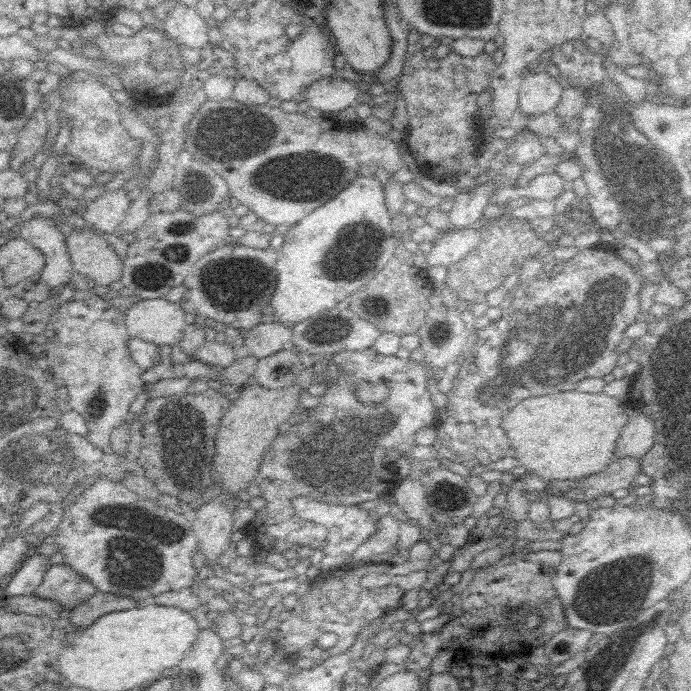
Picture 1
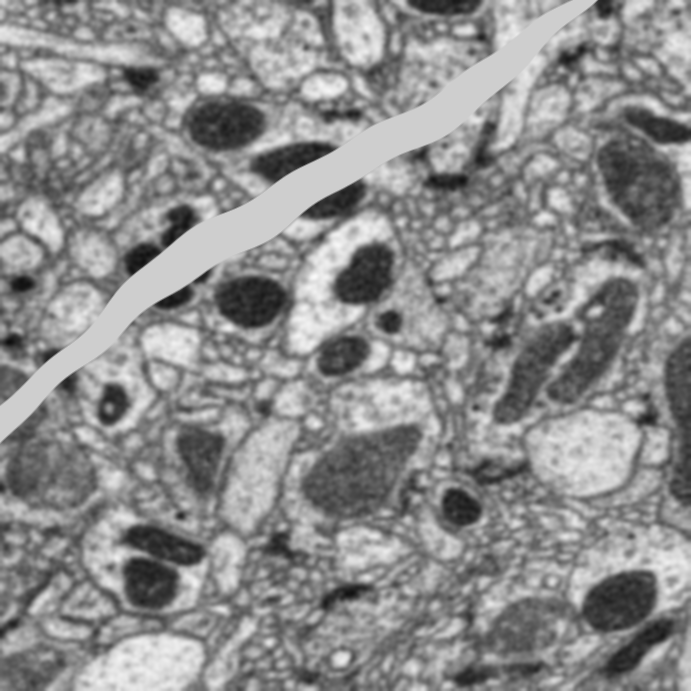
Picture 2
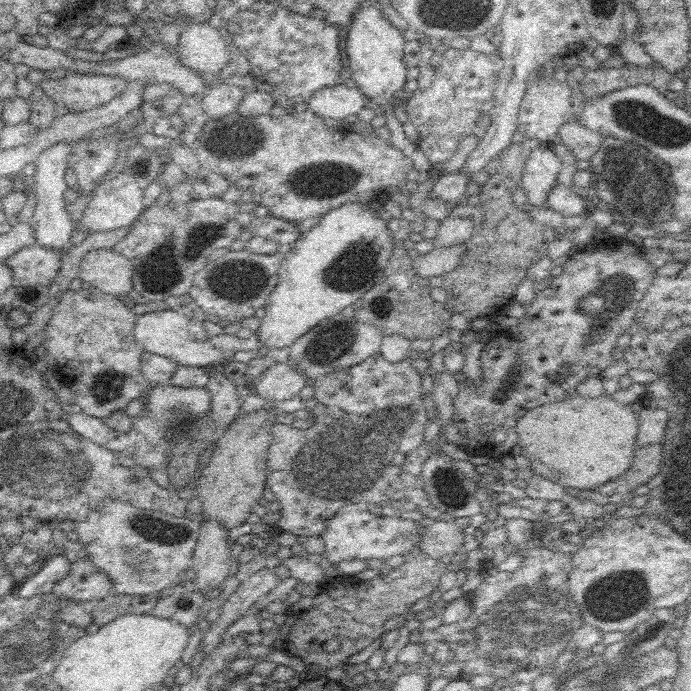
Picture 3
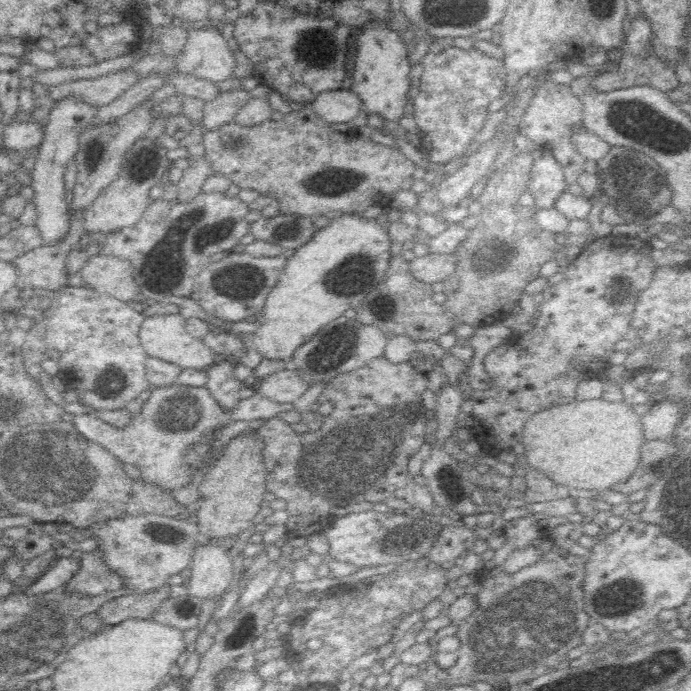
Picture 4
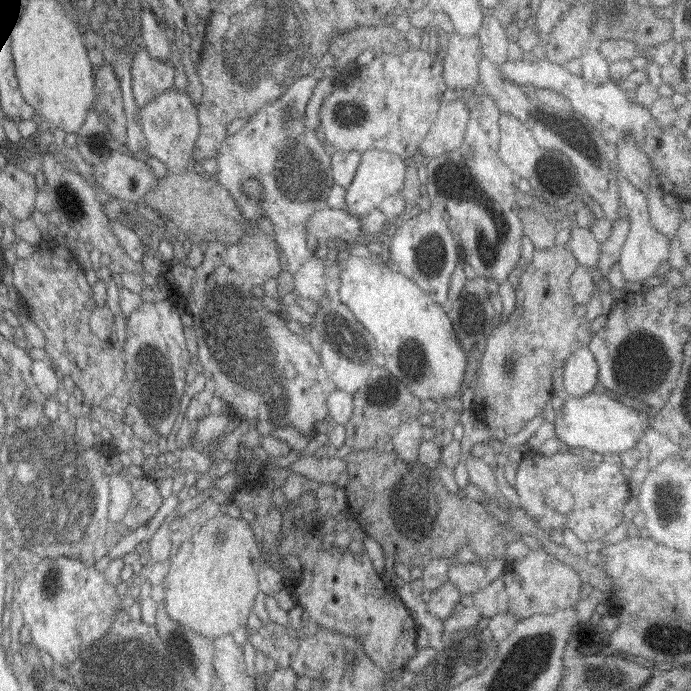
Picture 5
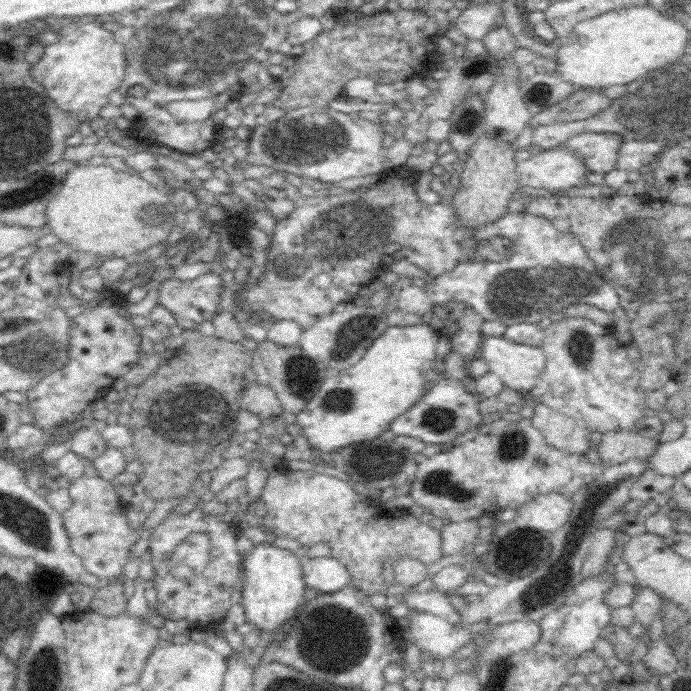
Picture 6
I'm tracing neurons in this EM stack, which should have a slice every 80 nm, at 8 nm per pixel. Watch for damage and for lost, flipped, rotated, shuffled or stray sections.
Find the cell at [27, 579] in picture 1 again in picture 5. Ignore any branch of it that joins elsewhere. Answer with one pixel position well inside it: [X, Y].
[158, 48]

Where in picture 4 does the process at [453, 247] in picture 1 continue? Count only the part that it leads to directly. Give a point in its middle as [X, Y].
[431, 269]

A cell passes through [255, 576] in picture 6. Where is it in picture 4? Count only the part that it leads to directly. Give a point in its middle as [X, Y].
[382, 78]

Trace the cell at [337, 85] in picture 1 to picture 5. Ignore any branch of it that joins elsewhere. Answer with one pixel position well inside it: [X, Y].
[580, 371]

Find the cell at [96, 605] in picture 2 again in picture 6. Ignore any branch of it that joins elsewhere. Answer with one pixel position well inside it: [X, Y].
[598, 152]

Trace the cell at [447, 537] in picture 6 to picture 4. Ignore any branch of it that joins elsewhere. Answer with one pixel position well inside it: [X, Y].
[192, 185]

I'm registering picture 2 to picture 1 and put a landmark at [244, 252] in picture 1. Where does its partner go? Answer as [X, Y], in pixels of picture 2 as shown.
[259, 272]

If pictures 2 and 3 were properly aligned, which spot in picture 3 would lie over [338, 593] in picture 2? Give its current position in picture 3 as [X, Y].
[326, 576]

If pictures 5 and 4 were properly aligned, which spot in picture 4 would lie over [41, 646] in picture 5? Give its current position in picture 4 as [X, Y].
[682, 597]

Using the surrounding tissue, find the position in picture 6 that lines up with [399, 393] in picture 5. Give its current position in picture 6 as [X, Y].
[302, 395]

